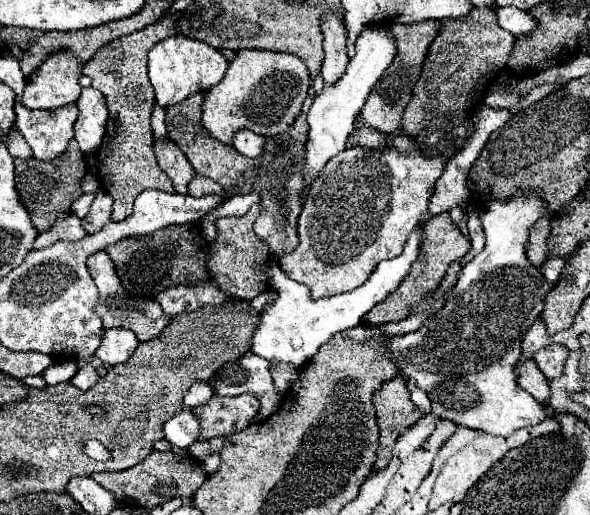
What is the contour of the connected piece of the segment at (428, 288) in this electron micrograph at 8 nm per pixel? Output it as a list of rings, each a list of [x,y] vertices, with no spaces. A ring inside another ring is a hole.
[[[444,212],[444,214],[438,214],[438,216],[432,216],[428,222],[426,222],[426,236],[424,236],[424,242],[422,242],[422,250],[420,250],[420,256],[418,260],[412,264],[412,270],[408,274],[408,278],[404,278],[404,282],[398,286],[398,290],[394,290],[384,302],[376,304],[366,316],[364,316],[364,322],[370,320],[370,324],[388,324],[388,322],[400,322],[404,320],[410,310],[414,306],[418,306],[418,302],[428,294],[432,292],[434,288],[438,288],[440,280],[444,278],[448,266],[452,262],[456,262],[458,258],[462,258],[470,248],[472,248],[472,242],[468,236],[464,236],[460,232],[460,228],[452,222],[450,214]]]

